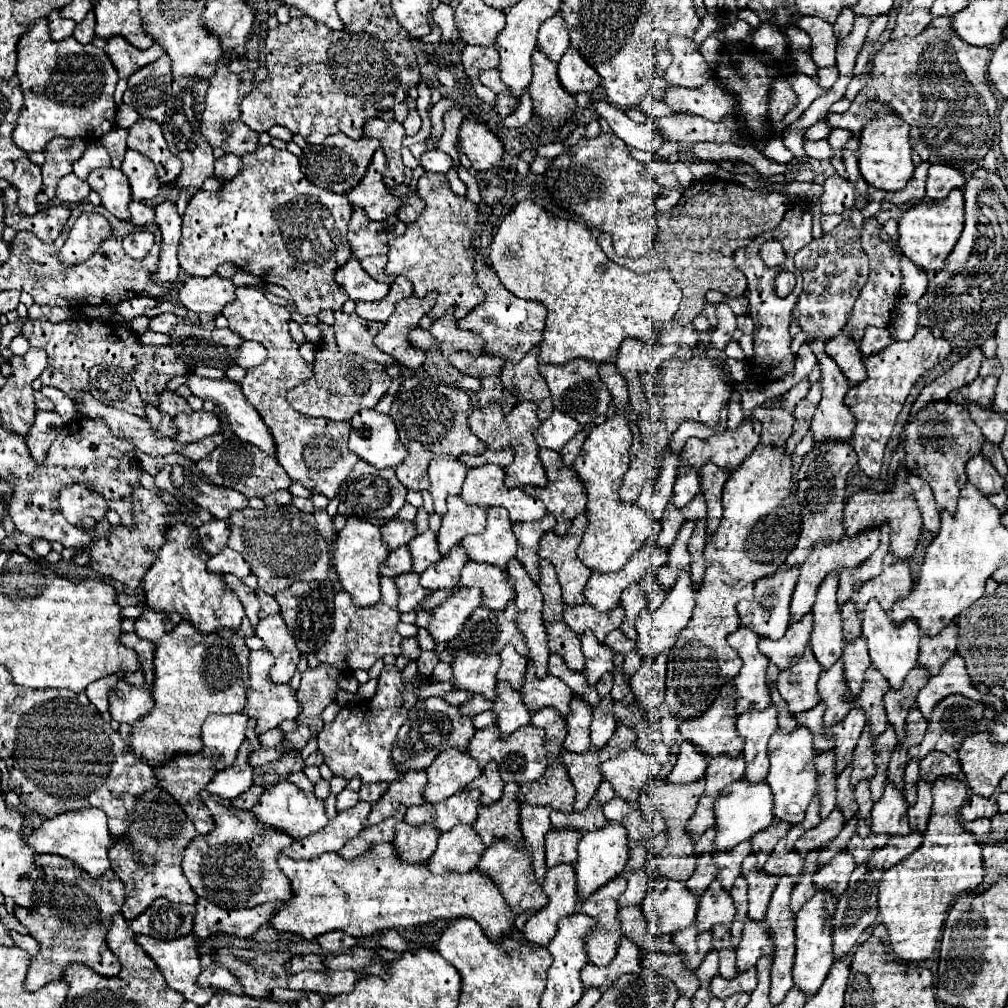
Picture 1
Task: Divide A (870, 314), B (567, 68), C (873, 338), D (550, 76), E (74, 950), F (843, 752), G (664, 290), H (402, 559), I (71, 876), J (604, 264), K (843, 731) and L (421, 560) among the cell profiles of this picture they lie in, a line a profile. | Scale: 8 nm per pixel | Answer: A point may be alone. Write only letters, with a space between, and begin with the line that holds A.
A
B
C
D
E I
F K
G J
H
L

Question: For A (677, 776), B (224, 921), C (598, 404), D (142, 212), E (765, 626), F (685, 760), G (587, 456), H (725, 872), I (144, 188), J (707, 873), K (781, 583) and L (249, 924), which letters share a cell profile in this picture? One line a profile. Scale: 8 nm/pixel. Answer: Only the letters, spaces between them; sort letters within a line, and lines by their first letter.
A F
B L
C
D
E K
G
H
I
J

